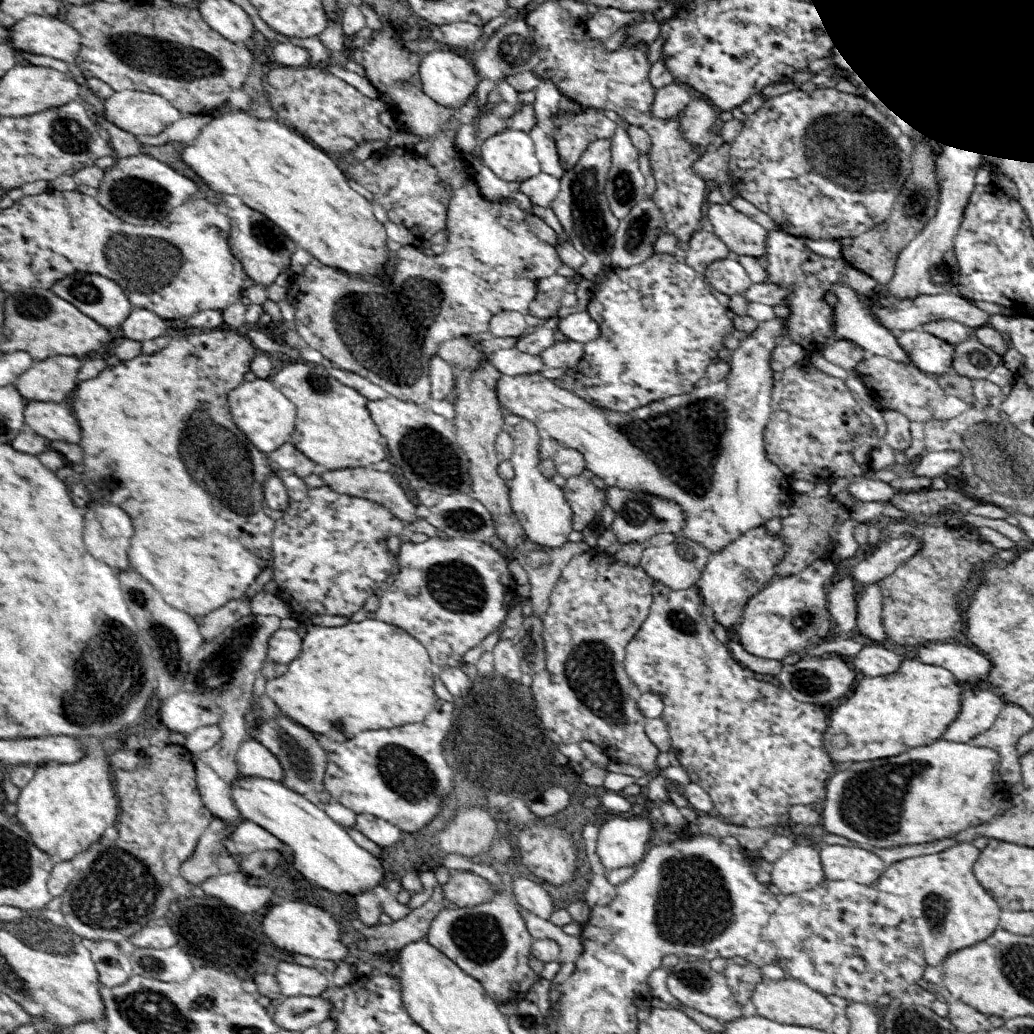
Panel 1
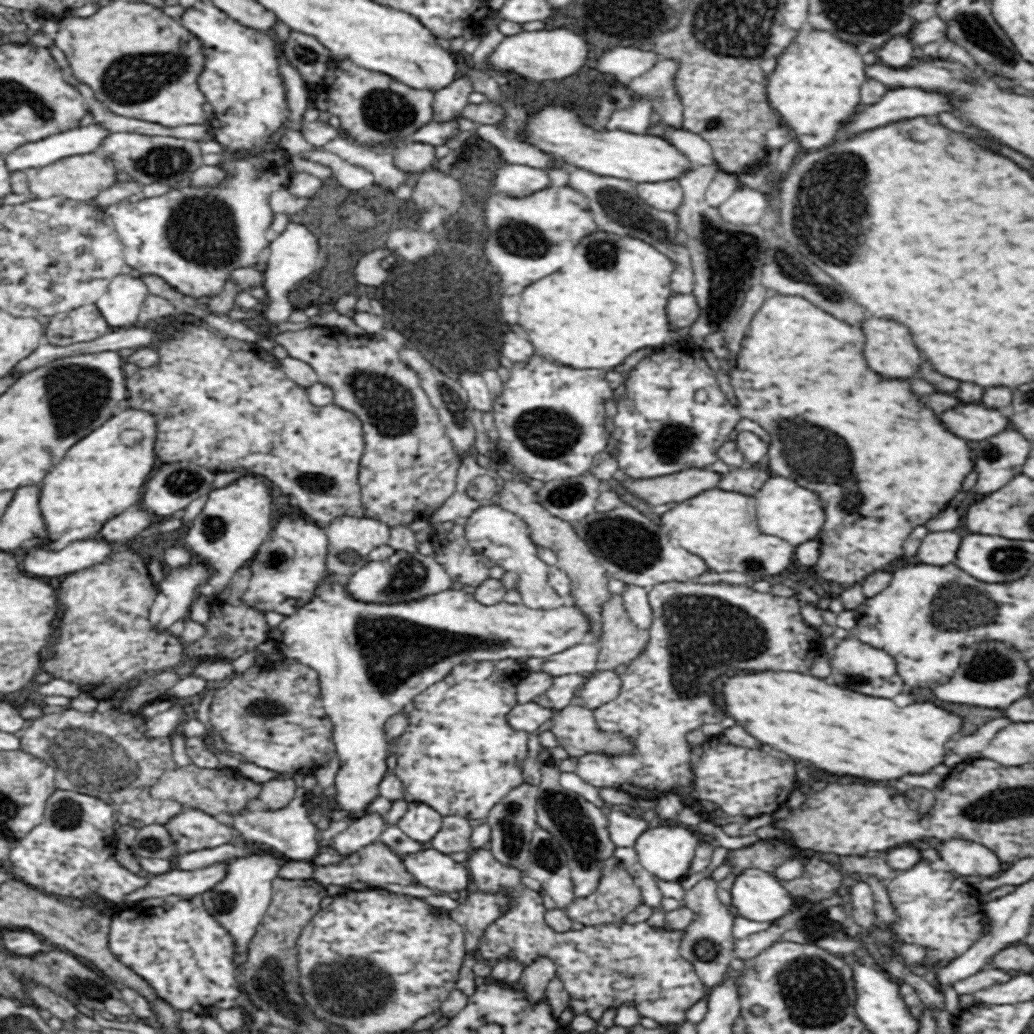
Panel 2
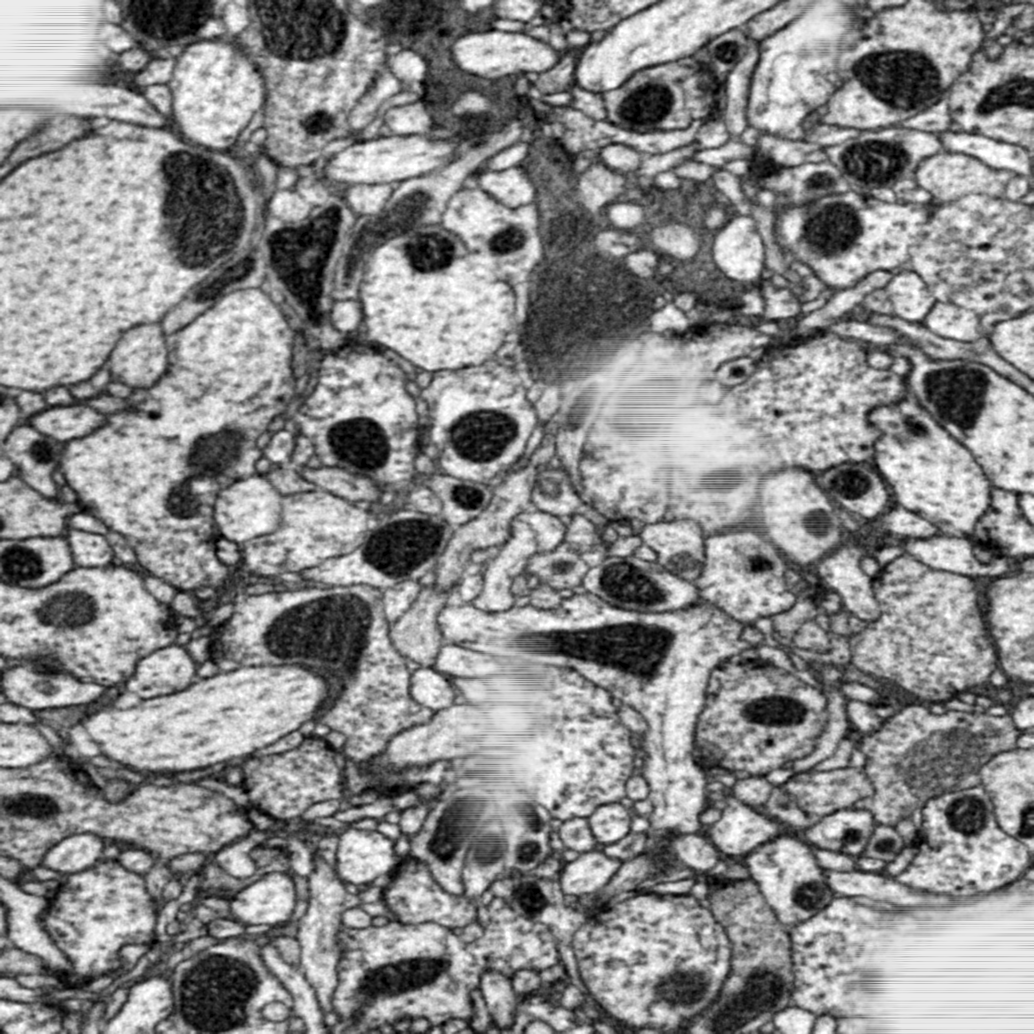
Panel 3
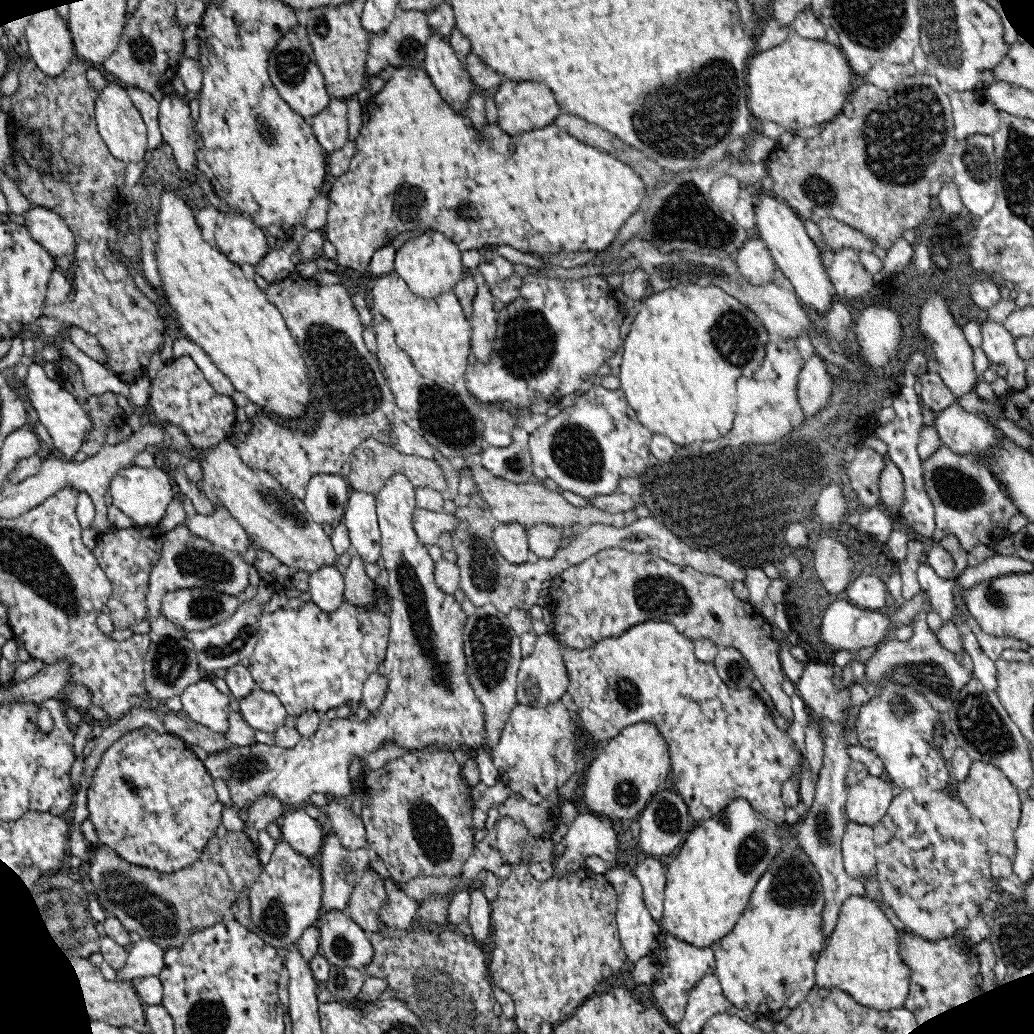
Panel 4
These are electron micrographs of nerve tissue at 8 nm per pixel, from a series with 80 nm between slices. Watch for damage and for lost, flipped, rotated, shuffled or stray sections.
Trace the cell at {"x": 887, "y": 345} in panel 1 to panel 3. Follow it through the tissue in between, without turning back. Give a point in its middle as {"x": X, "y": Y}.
{"x": 743, "y": 829}

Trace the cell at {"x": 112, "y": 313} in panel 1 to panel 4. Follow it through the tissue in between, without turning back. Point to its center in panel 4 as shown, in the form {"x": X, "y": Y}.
{"x": 295, "y": 76}

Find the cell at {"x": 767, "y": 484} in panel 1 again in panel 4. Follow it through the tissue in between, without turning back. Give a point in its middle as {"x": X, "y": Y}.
{"x": 431, "y": 702}

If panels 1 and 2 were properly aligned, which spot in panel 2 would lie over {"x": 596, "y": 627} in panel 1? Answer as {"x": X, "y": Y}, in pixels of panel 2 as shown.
{"x": 399, "y": 447}

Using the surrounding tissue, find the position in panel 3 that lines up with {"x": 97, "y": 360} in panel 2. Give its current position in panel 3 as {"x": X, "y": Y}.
{"x": 936, "y": 360}

